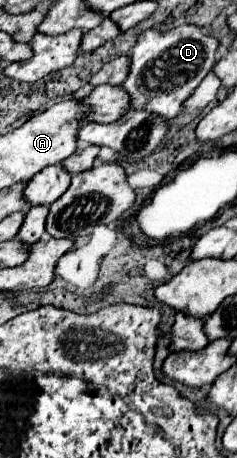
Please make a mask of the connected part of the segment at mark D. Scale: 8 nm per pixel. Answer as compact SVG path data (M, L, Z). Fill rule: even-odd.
M180 25L166 31L142 31L130 53L130 73L122 83L122 89L126 89L132 97L128 111L146 109L166 121L174 119L182 113L182 103L192 95L216 63L216 49L218 39L204 33L204 29L196 25Z

